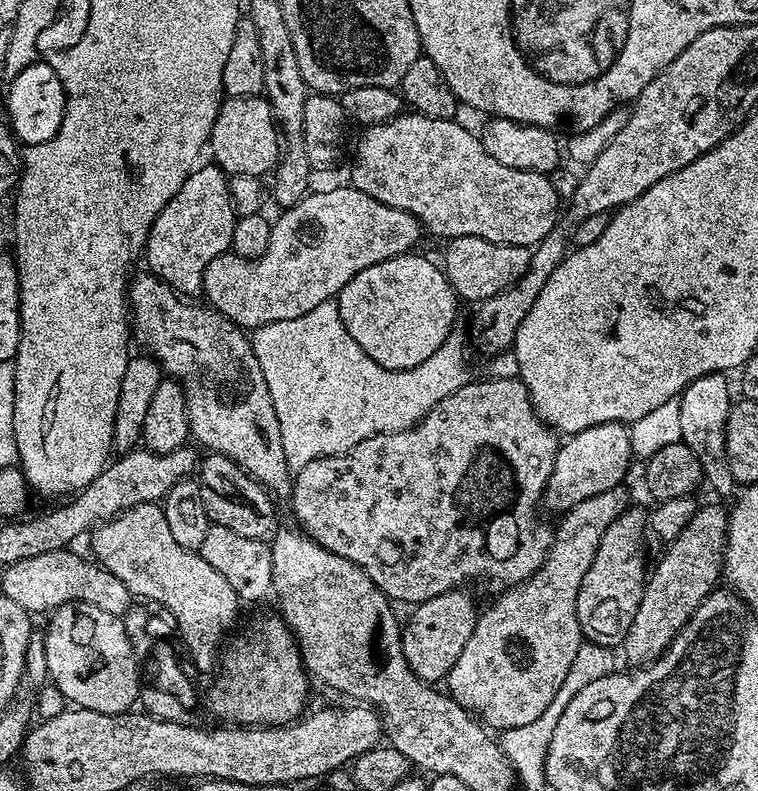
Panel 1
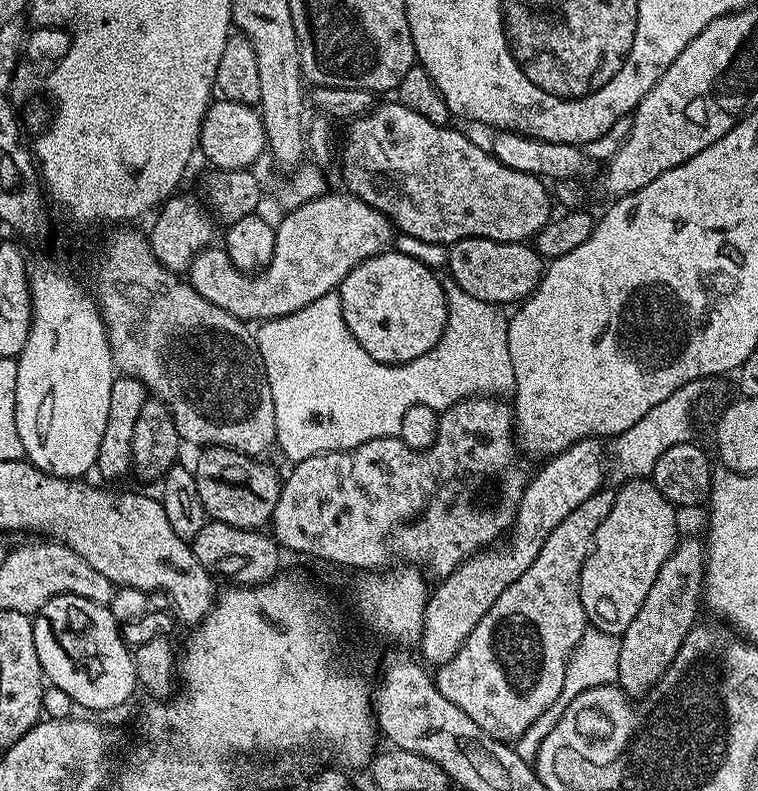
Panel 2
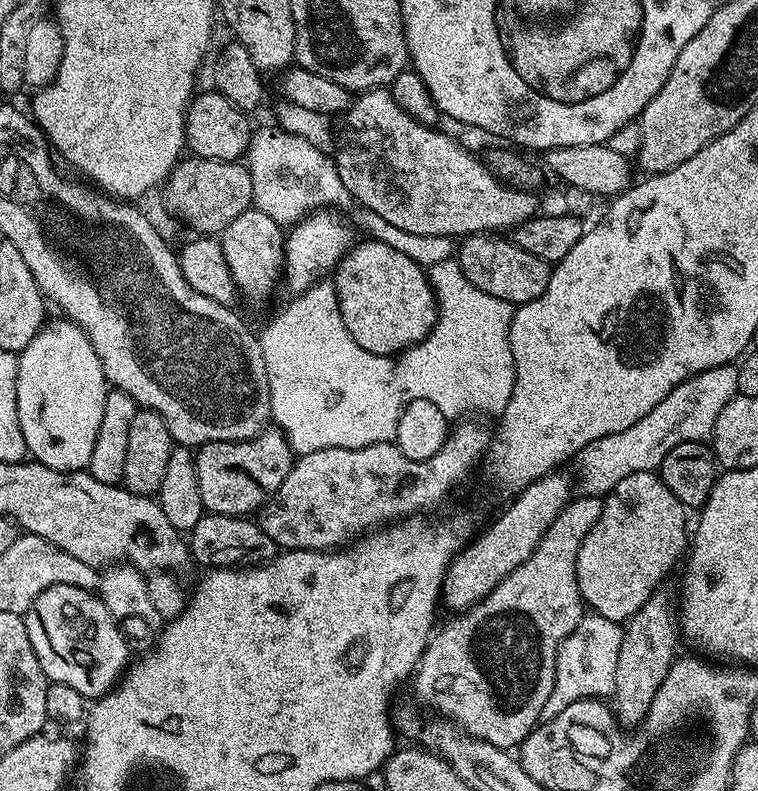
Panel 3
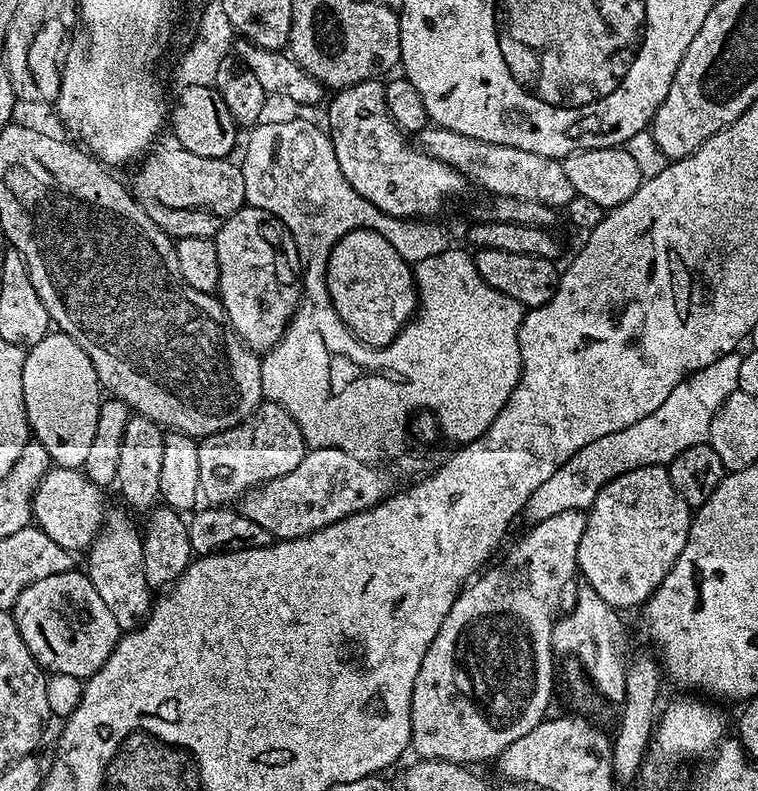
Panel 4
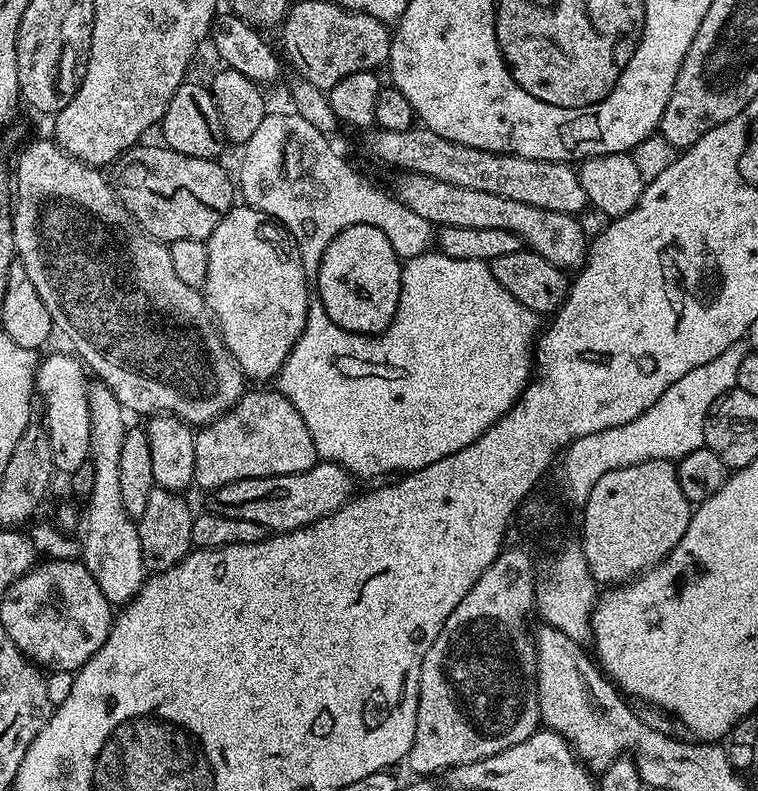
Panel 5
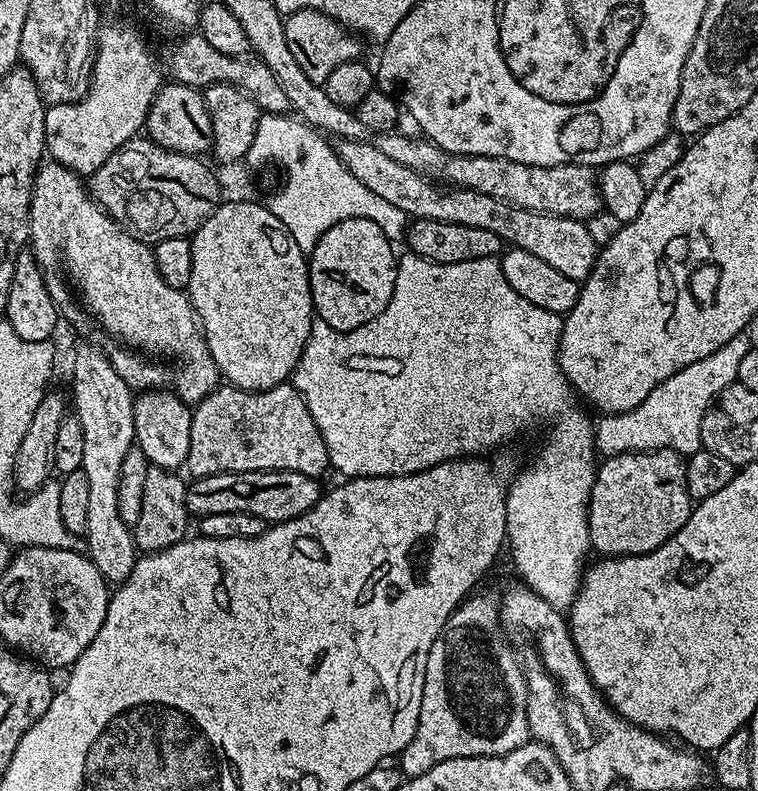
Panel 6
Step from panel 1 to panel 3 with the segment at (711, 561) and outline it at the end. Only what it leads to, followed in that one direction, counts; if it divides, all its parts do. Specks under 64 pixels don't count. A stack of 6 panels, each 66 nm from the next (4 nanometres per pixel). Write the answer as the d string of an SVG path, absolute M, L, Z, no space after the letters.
M657 590L652 593L651 598L627 621L622 647L618 652L617 677L615 678L615 690L613 692L614 711L617 721L626 728L639 727L649 713L650 706L653 705L654 696L665 681L666 674L669 673L676 661L678 651L676 648L680 643L679 619L672 599L664 593L664 590Z

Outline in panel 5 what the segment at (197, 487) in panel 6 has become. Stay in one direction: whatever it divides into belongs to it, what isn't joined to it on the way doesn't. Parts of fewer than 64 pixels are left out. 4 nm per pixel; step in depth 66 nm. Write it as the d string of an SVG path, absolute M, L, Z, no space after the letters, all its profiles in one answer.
M317 462L305 472L230 482L215 489L215 507L230 518L246 518L246 522L258 522L272 534L293 532L329 516L331 512L353 499L352 483L352 473L342 465Z

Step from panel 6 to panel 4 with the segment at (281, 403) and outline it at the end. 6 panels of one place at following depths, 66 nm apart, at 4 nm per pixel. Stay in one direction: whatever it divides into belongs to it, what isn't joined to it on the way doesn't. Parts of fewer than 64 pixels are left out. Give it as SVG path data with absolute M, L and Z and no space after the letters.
M261 403L250 419L199 441L198 478L203 499L212 506L231 505L250 489L293 472L305 451L304 435L291 414L280 404Z

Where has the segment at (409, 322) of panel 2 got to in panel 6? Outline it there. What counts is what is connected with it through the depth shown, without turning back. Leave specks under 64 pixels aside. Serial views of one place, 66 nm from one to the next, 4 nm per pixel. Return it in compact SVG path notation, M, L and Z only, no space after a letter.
M348 218L326 230L307 257L315 315L334 330L353 332L359 324L382 314L392 297L396 277L398 252L392 248L393 241L370 218Z

